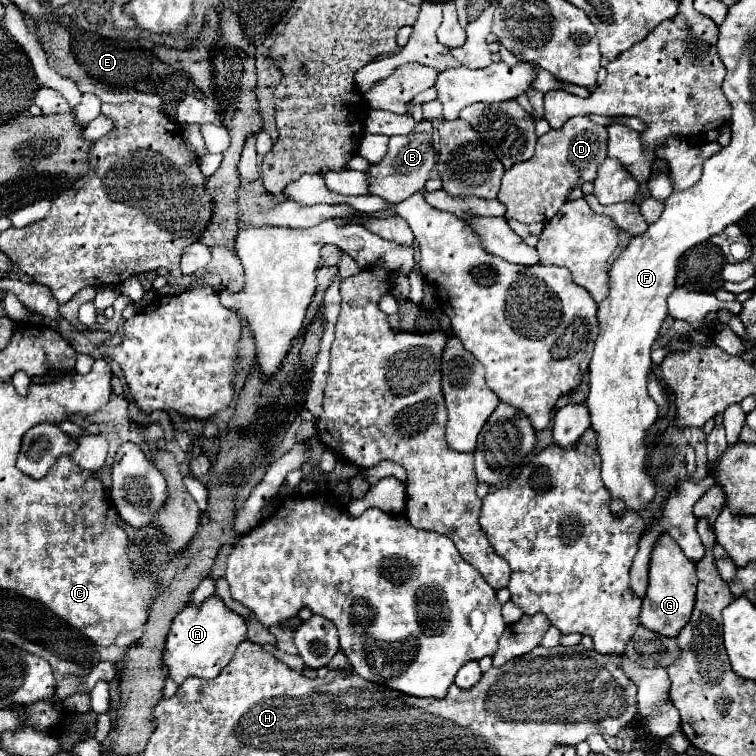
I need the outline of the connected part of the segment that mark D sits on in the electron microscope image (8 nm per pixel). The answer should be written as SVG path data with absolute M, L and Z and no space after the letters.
M585 116L569 118L559 130L549 130L537 142L533 158L525 164L515 164L505 170L501 180L501 190L497 200L507 208L505 220L517 220L521 224L547 222L559 208L567 202L567 196L573 188L579 188L583 182L593 182L597 176L597 166L607 158L607 128L593 124Z

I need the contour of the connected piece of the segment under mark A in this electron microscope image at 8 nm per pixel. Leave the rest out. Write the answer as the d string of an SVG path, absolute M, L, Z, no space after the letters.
M209 596L199 608L195 604L187 604L173 620L171 630L167 634L163 662L169 670L169 676L181 684L189 676L199 676L205 680L215 678L233 658L237 646L247 636L247 624L241 616L231 612L225 602L217 596Z

